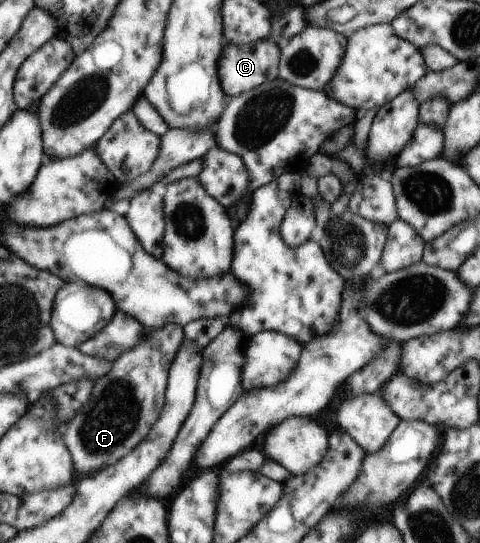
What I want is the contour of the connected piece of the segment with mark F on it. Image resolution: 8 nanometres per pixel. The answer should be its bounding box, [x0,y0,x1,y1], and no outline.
[62,325,183,478]

